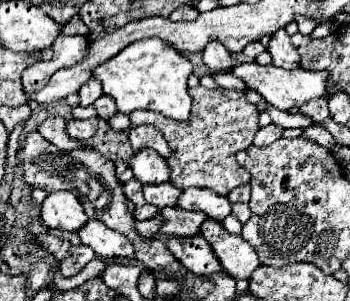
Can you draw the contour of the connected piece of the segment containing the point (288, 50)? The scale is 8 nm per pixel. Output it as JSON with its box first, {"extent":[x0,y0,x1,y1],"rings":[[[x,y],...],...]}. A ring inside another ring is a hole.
{"extent":[267,29,299,69],"rings":[[[279,29],[271,35],[269,47],[267,51],[273,57],[273,65],[275,67],[287,67],[287,69],[295,69],[299,67],[299,53],[293,49],[291,45],[291,37],[285,33],[285,29]]]}

